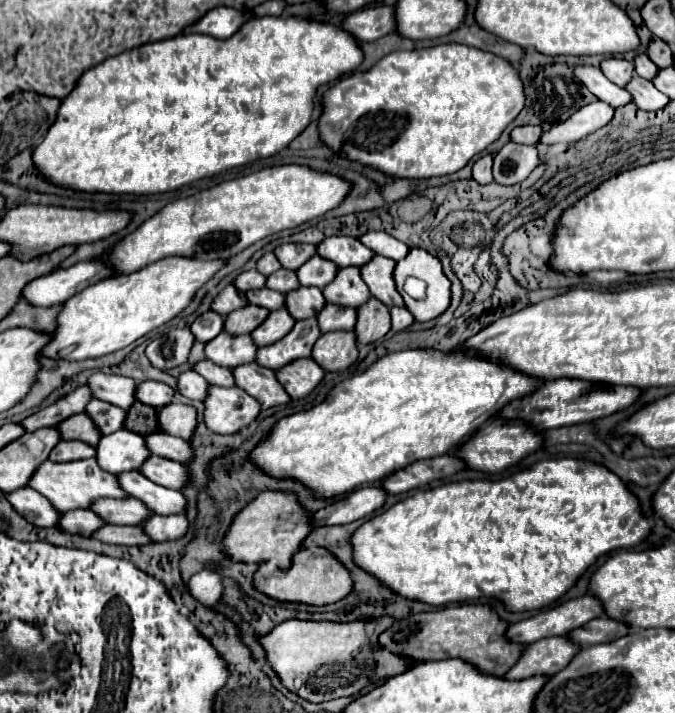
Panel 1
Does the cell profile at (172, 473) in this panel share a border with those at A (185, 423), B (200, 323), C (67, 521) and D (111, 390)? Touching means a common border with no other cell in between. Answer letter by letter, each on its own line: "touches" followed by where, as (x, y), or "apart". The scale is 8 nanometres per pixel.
A: apart
B: apart
C: apart
D: apart

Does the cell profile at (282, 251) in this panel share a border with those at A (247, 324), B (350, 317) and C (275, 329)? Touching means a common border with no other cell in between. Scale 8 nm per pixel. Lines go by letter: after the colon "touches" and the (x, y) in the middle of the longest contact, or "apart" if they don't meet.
A: apart
B: apart
C: apart

